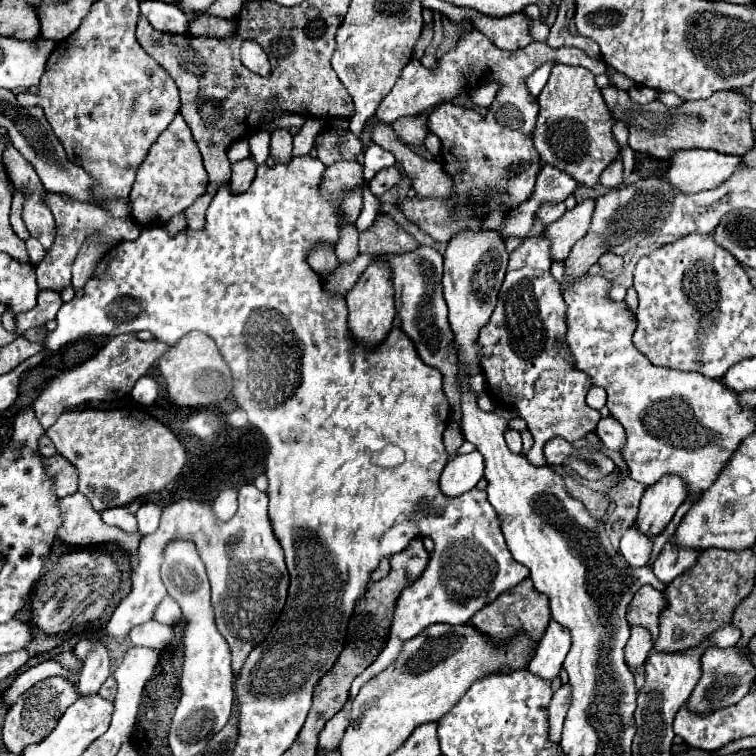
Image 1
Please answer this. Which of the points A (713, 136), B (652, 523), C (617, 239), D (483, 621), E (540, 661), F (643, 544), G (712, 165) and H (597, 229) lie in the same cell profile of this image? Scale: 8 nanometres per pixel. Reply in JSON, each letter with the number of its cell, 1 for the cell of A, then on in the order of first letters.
{"A":1,"B":2,"C":3,"D":4,"E":5,"F":6,"G":7,"H":3}

